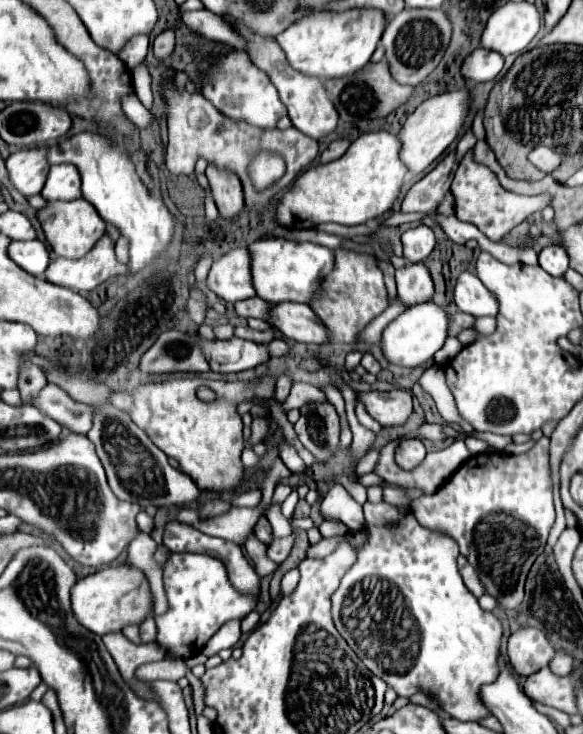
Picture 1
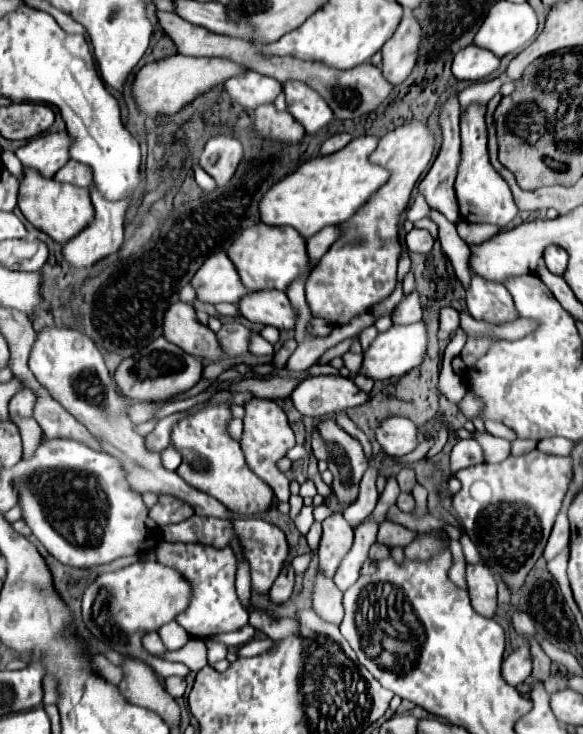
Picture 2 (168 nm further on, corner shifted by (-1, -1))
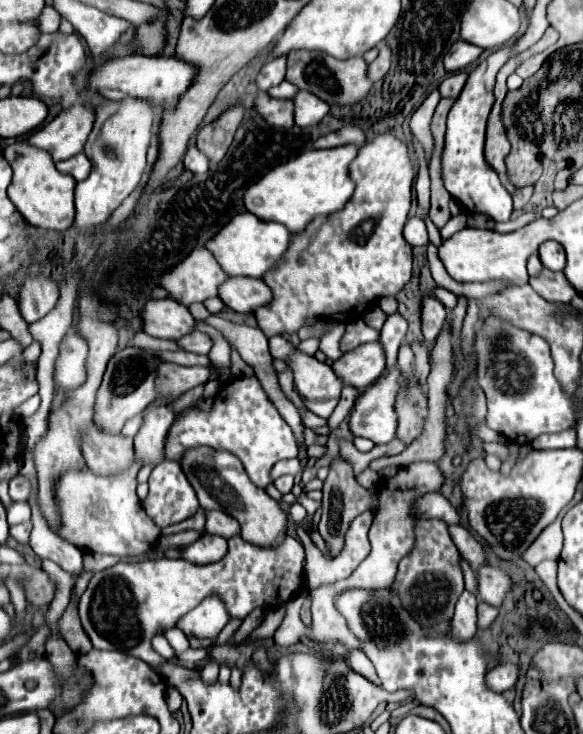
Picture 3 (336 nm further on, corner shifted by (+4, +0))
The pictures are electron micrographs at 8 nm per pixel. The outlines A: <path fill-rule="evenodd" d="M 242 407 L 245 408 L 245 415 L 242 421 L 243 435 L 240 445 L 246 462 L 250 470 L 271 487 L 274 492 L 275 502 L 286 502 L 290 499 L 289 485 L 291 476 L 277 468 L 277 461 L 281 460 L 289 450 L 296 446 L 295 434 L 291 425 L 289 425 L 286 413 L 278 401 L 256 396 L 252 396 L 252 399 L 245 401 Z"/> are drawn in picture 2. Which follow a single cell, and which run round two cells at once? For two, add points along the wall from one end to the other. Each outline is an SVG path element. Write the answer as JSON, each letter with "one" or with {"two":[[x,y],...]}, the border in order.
{"A":"one"}

